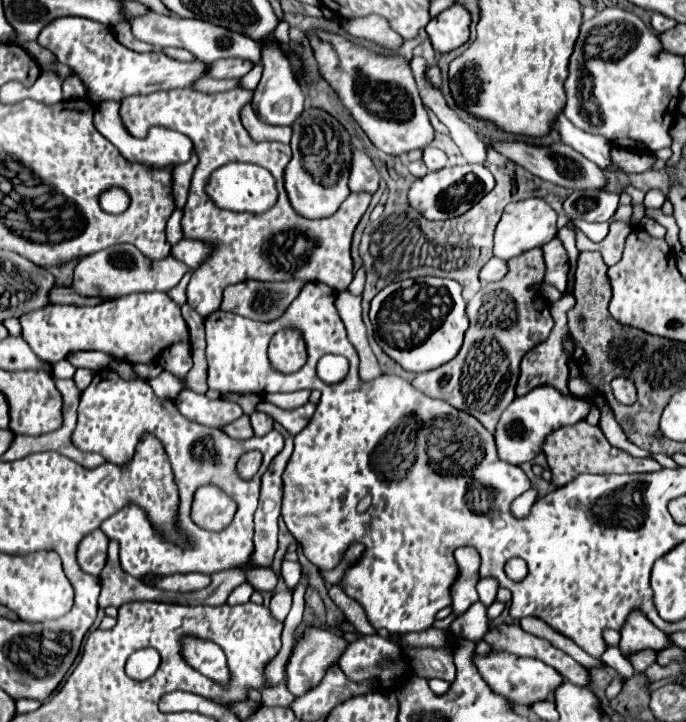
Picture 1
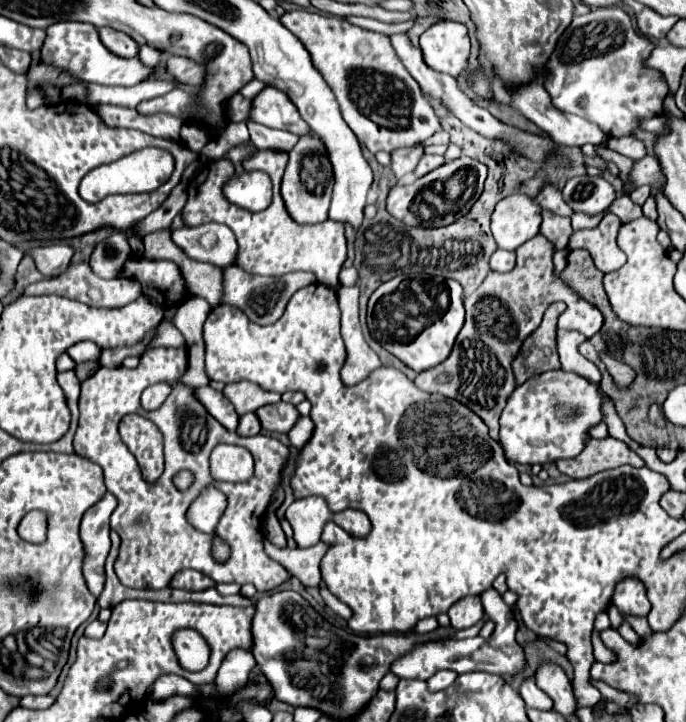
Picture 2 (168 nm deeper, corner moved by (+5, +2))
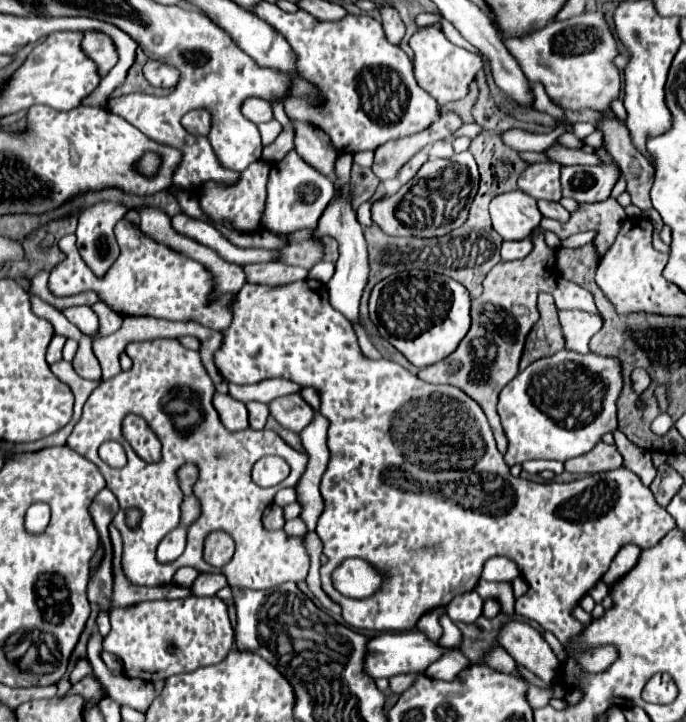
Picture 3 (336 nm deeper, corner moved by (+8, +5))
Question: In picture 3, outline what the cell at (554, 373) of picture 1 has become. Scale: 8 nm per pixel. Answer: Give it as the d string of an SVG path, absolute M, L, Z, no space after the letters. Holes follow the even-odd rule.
M538 295L538 311L540 319L526 337L526 345L520 359L520 371L542 357L554 355L564 347L564 339L558 329L558 311L552 295Z

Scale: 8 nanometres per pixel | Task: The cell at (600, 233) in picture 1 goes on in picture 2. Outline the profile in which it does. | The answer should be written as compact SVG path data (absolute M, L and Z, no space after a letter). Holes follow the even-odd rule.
M543 184L535 200L537 200L543 208L547 208L547 210L551 210L551 212L555 212L555 214L561 214L561 216L571 216L571 214L573 214L573 210L569 210L567 202L565 202L563 196L561 196L561 190L559 190L557 186L553 186L553 184Z

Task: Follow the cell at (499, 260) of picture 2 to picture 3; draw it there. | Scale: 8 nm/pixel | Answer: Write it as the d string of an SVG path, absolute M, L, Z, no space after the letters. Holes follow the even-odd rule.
M522 239L522 241L504 241L502 243L502 249L500 249L500 255L502 255L502 261L512 261L512 259L522 259L530 253L532 249L532 243L530 239Z

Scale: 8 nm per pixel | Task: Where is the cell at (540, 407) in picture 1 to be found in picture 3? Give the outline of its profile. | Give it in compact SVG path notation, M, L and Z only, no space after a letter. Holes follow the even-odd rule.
M558 351L552 357L542 357L534 361L530 367L520 371L516 379L512 379L500 393L498 415L508 437L508 451L504 461L512 465L520 465L528 459L556 459L566 461L582 455L584 451L594 449L604 433L612 433L616 423L616 399L622 389L622 375L616 359L598 357L594 353L574 355L572 351Z

